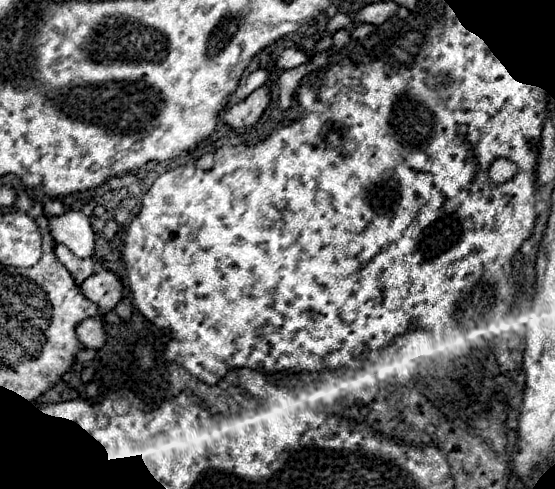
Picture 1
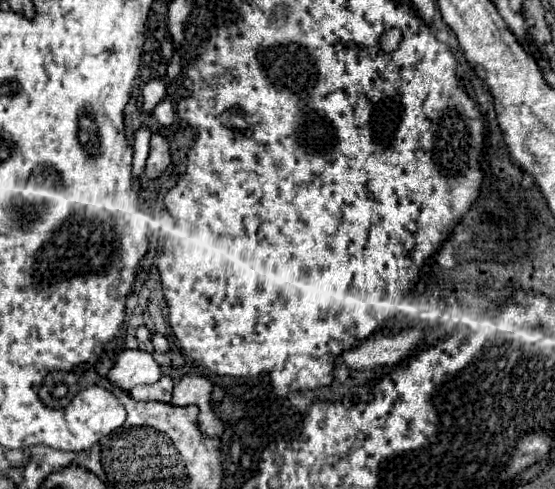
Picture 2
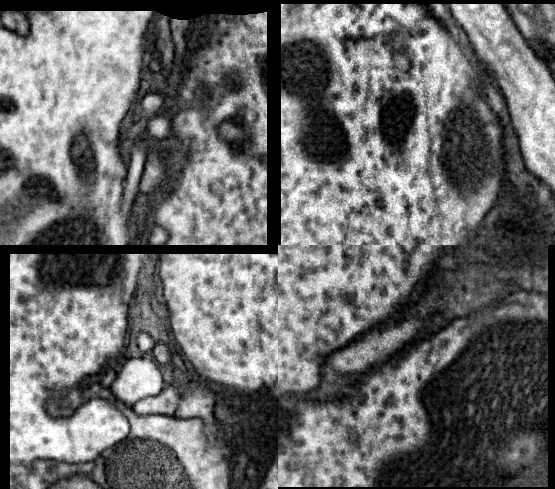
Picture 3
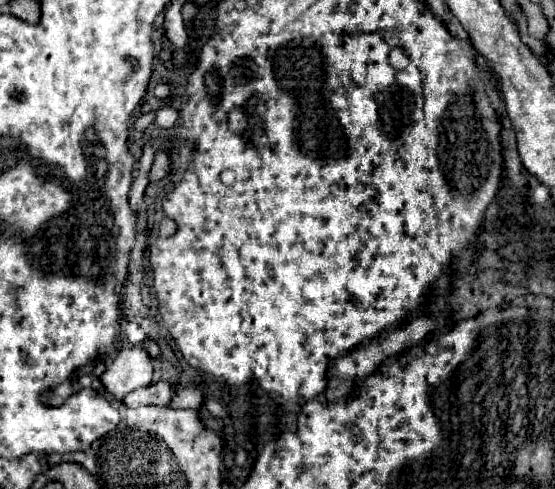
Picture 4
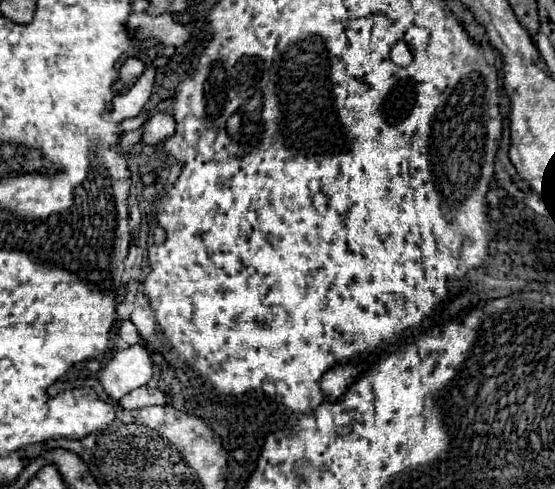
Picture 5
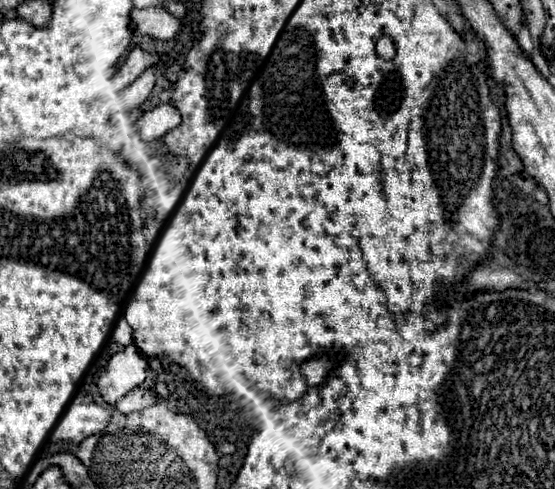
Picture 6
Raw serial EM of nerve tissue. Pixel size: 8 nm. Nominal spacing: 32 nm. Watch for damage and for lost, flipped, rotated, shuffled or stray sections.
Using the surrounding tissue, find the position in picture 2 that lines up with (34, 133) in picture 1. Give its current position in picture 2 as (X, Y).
(37, 325)

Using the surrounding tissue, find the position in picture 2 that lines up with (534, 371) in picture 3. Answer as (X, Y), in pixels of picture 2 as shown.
(548, 375)

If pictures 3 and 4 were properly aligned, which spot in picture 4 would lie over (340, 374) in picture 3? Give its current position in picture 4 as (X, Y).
(348, 376)

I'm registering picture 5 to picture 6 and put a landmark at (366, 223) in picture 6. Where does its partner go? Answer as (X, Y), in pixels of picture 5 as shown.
(376, 228)

